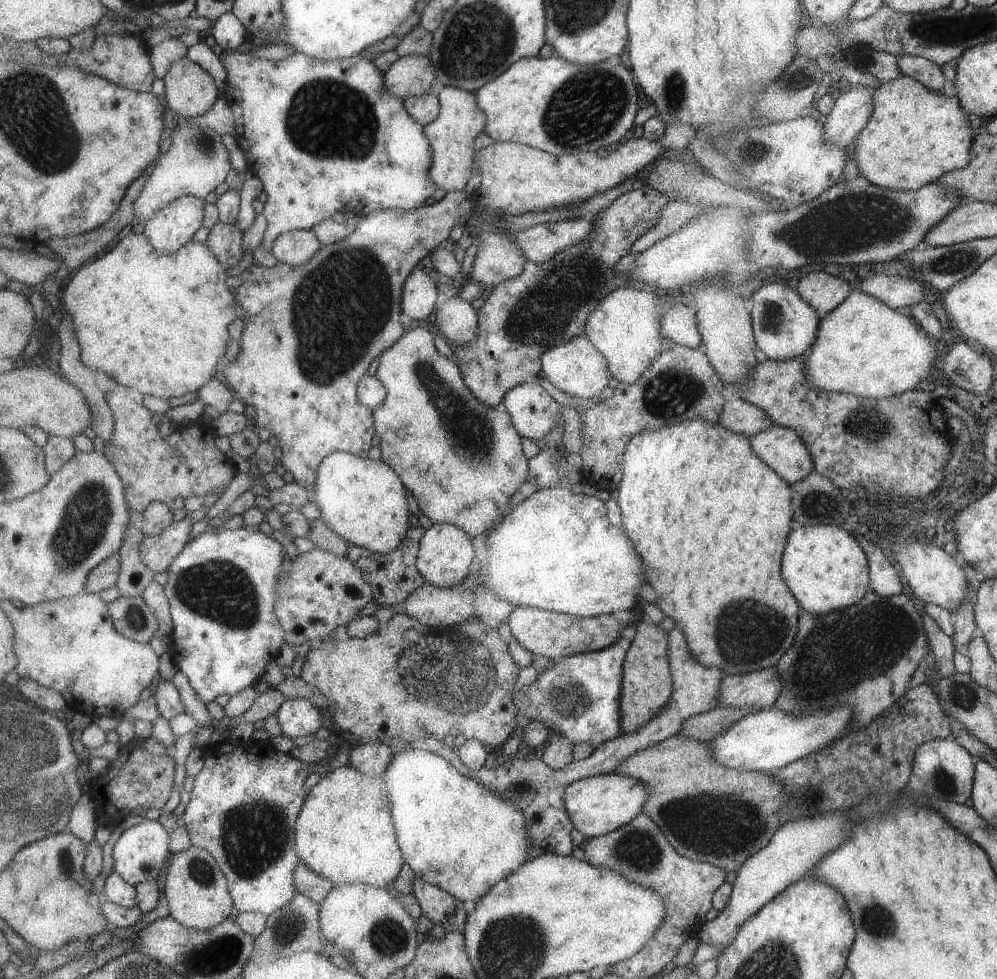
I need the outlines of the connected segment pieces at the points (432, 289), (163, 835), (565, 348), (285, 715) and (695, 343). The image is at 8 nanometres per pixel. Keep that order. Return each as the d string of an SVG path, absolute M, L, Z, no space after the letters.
M413 270L404 284L402 312L415 320L429 318L439 300L439 289L429 274Z
M143 819L138 825L124 831L113 848L114 870L134 887L145 881L155 881L161 876L167 858L172 855L169 850L169 830L157 820Z
M587 336L575 337L567 344L548 350L543 356L543 362L543 377L556 388L575 397L595 400L603 388L613 384L607 356Z
M307 698L287 699L277 710L277 718L281 721L283 734L292 739L308 734L323 735L323 716L326 710L315 707Z
M673 305L661 313L661 334L671 339L673 345L683 345L696 349L704 338L698 328L697 310Z

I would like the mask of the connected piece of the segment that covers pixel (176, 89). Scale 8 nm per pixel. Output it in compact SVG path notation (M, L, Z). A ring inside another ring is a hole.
M187 56L173 62L163 80L167 84L166 105L181 118L207 112L219 98L213 75Z

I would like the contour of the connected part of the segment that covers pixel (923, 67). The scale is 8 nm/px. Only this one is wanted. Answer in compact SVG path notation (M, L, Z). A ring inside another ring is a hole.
M894 56L896 57L897 68L901 70L900 75L909 74L911 78L917 78L917 82L925 82L925 86L930 91L941 93L945 79L940 66L923 57Z

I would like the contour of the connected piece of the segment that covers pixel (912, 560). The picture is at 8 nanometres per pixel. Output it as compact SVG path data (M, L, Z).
M911 542L911 544L903 544L903 546L895 544L893 556L889 556L889 558L899 574L902 574L907 580L914 597L953 613L960 606L960 602L965 599L967 582L965 582L963 570L951 560L951 556L947 552L941 552L941 549L929 546L929 544L919 544L919 542Z

